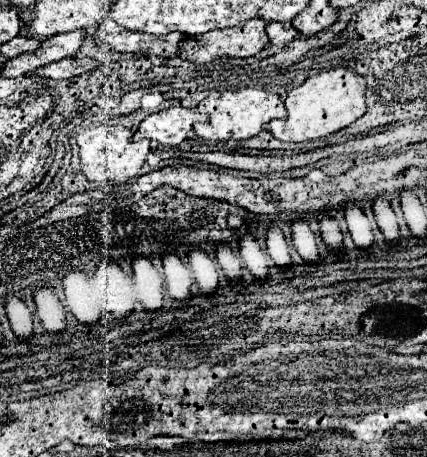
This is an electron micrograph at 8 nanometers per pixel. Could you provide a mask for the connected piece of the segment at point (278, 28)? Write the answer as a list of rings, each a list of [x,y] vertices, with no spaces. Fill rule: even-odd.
[[[269,22],[267,24],[267,36],[269,36],[273,46],[287,46],[289,42],[293,42],[299,36],[299,32],[295,32],[295,28],[291,24]]]

